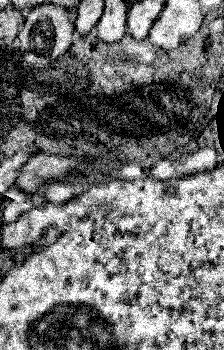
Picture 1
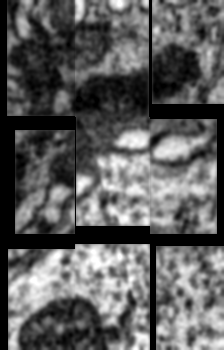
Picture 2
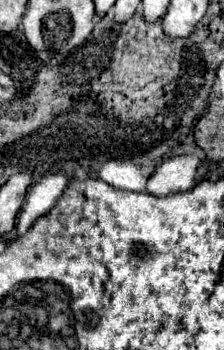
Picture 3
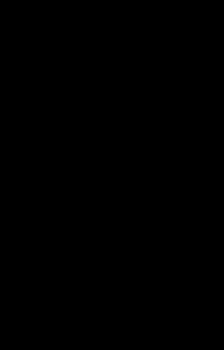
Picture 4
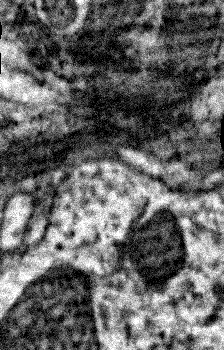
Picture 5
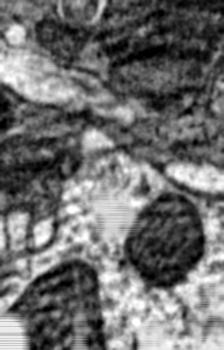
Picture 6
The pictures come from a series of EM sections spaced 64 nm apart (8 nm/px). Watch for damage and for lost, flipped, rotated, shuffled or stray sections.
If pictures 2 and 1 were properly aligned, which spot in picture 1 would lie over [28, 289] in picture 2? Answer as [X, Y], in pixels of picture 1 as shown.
[29, 287]

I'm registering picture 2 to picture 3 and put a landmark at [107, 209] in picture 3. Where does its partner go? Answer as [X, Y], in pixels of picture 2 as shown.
[118, 178]

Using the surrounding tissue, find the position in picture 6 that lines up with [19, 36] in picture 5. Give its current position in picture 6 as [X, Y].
[38, 42]

